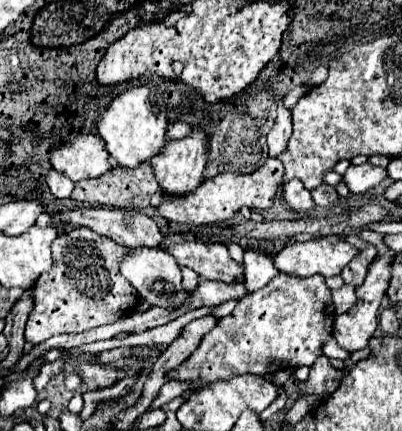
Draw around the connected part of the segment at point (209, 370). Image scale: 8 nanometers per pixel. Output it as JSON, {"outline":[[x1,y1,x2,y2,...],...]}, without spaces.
{"outline":[[279,272,265,288,261,288,261,290,257,290,257,292,253,292,253,294,247,294,247,296,243,296,241,300,239,300,239,304,235,306,235,310,229,314,229,316,225,316,225,318,221,318,219,322,217,322,217,326,209,332,209,334,205,334,203,336,203,340,199,342,199,346,197,346,197,350,183,362,183,364,179,364,177,368,173,368,169,374,167,374,167,378,169,380,179,380,179,382,189,382,189,392,185,392,185,396,189,396,191,392,195,392,195,390,199,390,199,388,203,388,203,386,207,386,207,384,211,384,211,382,217,382,217,380,231,380,231,378,235,378,235,376,239,376,239,374,255,374,255,376,265,376,265,374,271,374,271,372,275,372,275,370,281,370,281,368,297,368,297,366,311,366,321,354,323,354,323,344,329,340,329,336,333,334,333,314,329,312,329,308,327,308,327,304,329,304,329,300,331,300,331,292,329,292,329,288,325,286,325,278,323,276,319,276,319,274,315,274,315,276,311,276,311,278,295,278,295,276,287,276,287,274,283,274,283,272]]}

